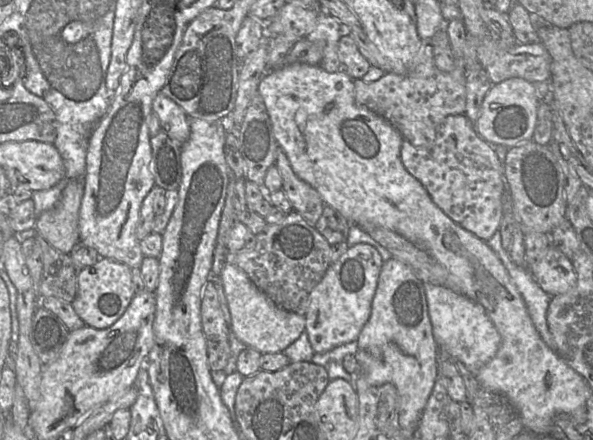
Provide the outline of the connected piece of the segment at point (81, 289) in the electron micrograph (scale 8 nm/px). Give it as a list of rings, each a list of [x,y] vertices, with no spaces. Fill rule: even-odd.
[[[107,257],[80,269],[77,283],[77,293],[71,305],[85,325],[96,329],[112,326],[124,314],[137,293],[132,282],[131,267]]]

